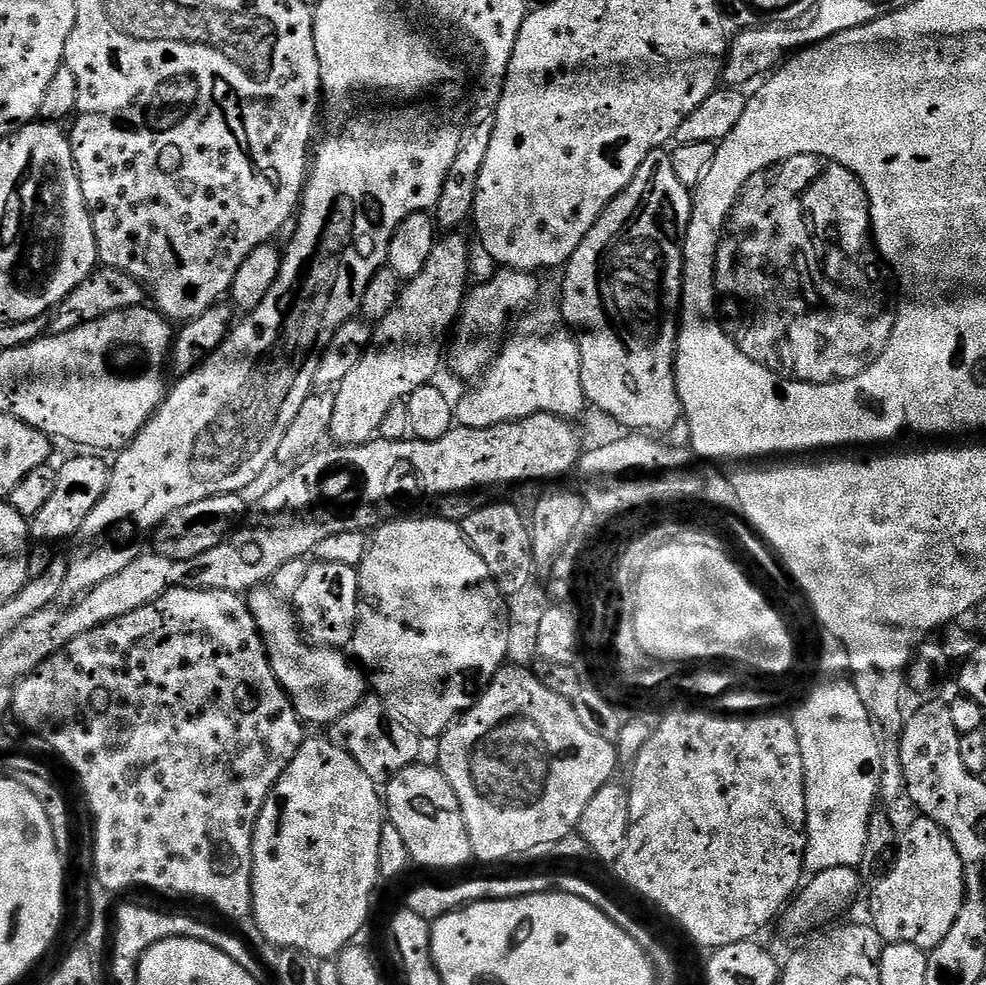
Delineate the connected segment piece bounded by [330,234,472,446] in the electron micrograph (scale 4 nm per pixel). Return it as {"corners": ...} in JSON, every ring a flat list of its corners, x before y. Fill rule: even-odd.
{"corners":[[444,234,437,239,430,258,426,258,426,266,401,287,394,310,375,325,373,345,362,362,335,389,330,436,337,445,364,444,377,439,382,418,386,418,390,406,399,400,407,401,418,386,437,379,440,351,446,348,444,335,451,324,453,327,457,323,470,288,468,267,472,264,472,252,467,238,460,235,464,234]]}

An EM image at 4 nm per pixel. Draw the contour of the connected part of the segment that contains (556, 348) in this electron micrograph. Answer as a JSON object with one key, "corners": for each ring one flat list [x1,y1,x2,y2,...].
{"corners":[[521,319,515,325,514,331,507,337,508,345,499,349,498,355,484,369,482,375,471,385,472,388,454,404,454,420,462,428,489,428,505,424,511,420,530,418,530,414,545,412,565,418,576,418,583,408,586,408,584,387,582,386,582,362,580,347,576,345,575,335,571,331,552,332,548,324,540,328,541,336,531,336,532,324]]}

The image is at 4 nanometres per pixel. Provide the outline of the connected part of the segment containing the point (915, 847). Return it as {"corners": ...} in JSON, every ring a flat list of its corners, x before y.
{"corners":[[916,818,916,821,905,832,903,829,898,840,894,861,896,865,875,881,876,889,873,890,872,897,868,900,868,908,872,911,870,923,885,945,909,944,925,950,937,948,942,938,950,934,950,926,954,926,958,918,958,910,962,910,964,901,962,858,958,858,958,850,954,850,954,842,950,842,942,826,938,826,933,820,927,818]]}

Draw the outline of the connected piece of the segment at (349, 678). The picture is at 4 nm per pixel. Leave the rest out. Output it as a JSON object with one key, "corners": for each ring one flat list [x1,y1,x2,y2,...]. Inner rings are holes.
{"corners":[[271,587,254,588,247,593,246,599,264,640,270,666,305,725,331,726,335,720,342,718,342,714,350,714,350,710,354,710,354,706,358,706,366,695,365,673,351,659,348,661,343,651,309,642,293,605]]}

